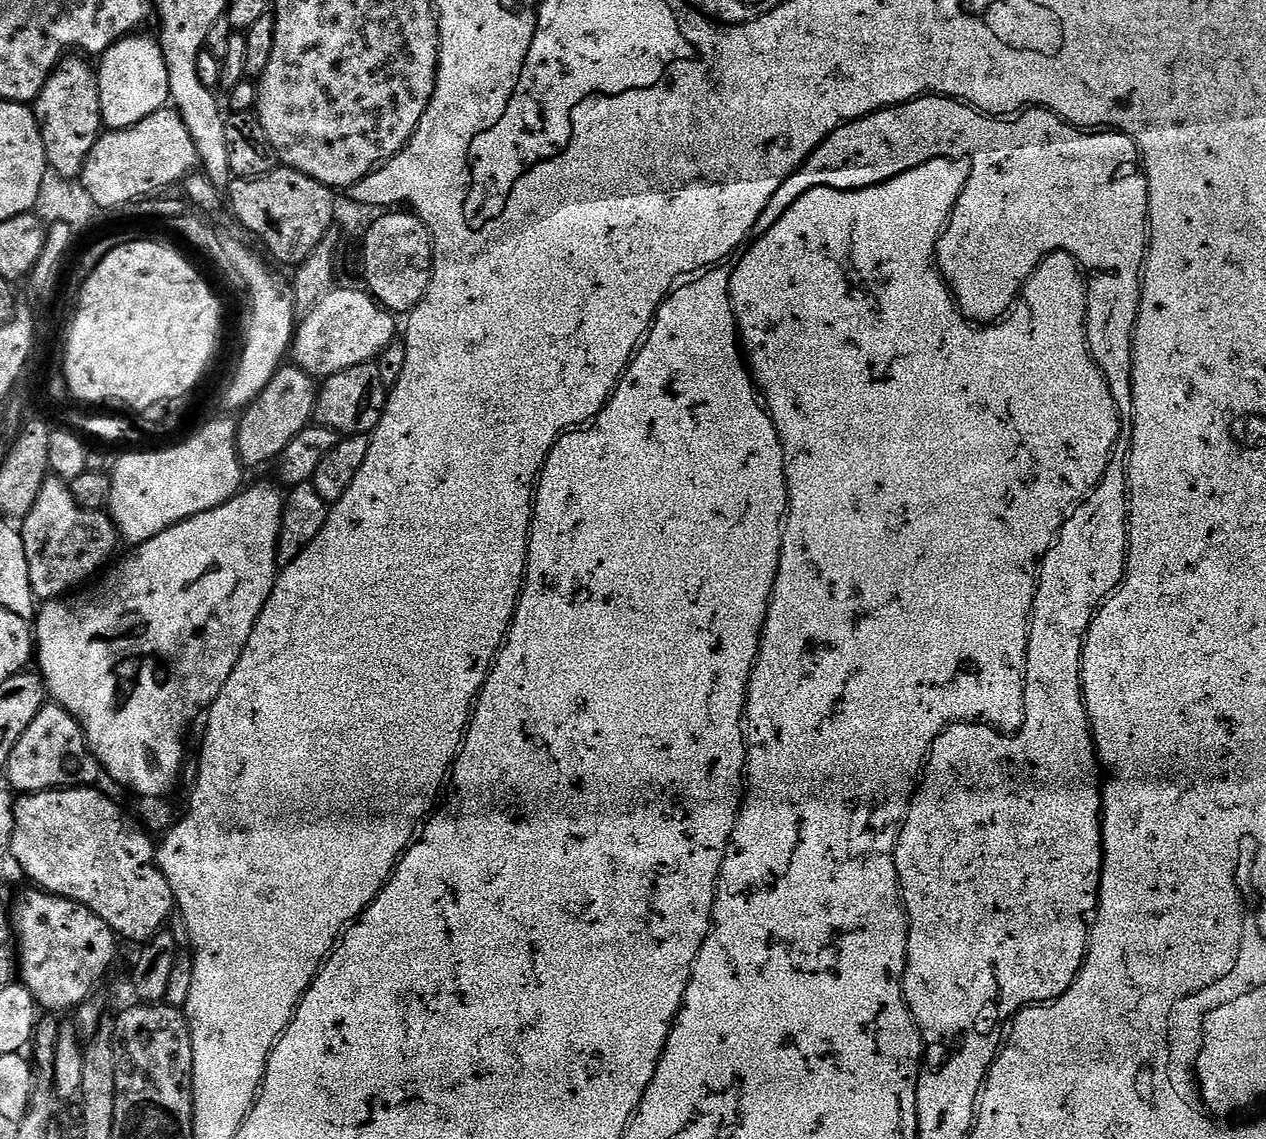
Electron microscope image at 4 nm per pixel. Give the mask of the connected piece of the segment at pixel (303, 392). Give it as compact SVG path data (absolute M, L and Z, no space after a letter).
M292 364L282 366L262 394L241 413L237 423L236 449L241 465L258 466L273 461L293 437L313 423L316 414L317 381Z

